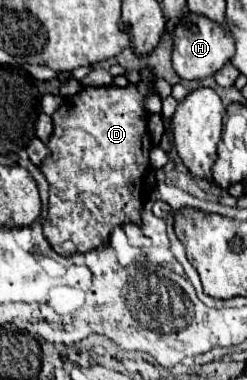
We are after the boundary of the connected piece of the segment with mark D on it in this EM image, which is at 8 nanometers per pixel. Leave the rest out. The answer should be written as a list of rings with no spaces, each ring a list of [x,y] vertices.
[[[145,69],[141,71],[143,81],[137,85],[129,85],[125,89],[117,87],[117,85],[107,85],[107,87],[83,87],[77,95],[67,97],[63,101],[63,105],[53,113],[53,133],[51,139],[47,141],[47,147],[51,149],[51,155],[39,165],[41,173],[45,175],[47,183],[49,183],[49,213],[47,213],[47,221],[43,223],[43,235],[49,241],[49,245],[53,247],[55,253],[63,255],[63,257],[71,257],[75,253],[87,253],[93,251],[101,245],[105,245],[109,241],[109,235],[115,227],[125,225],[125,223],[133,223],[133,225],[143,225],[141,221],[141,209],[143,209],[143,199],[141,199],[141,183],[143,183],[143,175],[147,171],[149,165],[149,151],[151,151],[151,139],[149,139],[149,131],[147,131],[147,113],[143,109],[143,95],[153,89],[151,83],[151,73]]]

